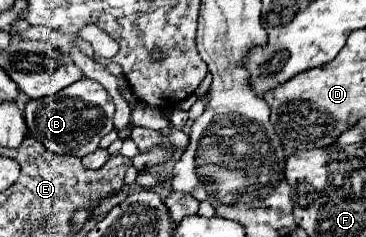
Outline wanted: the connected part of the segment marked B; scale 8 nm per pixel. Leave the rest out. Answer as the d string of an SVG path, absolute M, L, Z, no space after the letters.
M85 76L63 88L59 94L31 100L25 106L25 122L29 126L29 134L35 140L41 140L41 144L45 144L45 148L51 152L71 154L77 158L83 158L99 148L99 140L113 130L113 114L115 104L107 90L99 82Z

